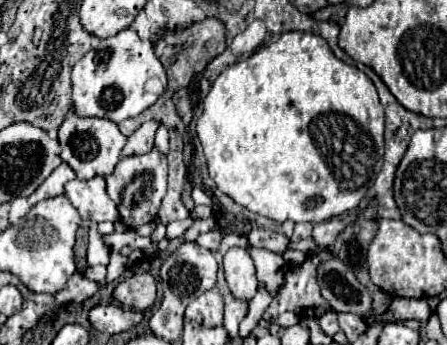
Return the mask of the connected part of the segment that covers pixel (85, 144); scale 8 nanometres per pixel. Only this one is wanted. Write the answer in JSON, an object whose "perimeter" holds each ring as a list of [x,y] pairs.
{"perimeter":[[[69,111],[59,127],[61,159],[75,171],[77,179],[91,179],[95,175],[107,175],[115,169],[121,149],[127,137],[119,131],[117,123],[101,117],[79,117],[75,111]]]}

